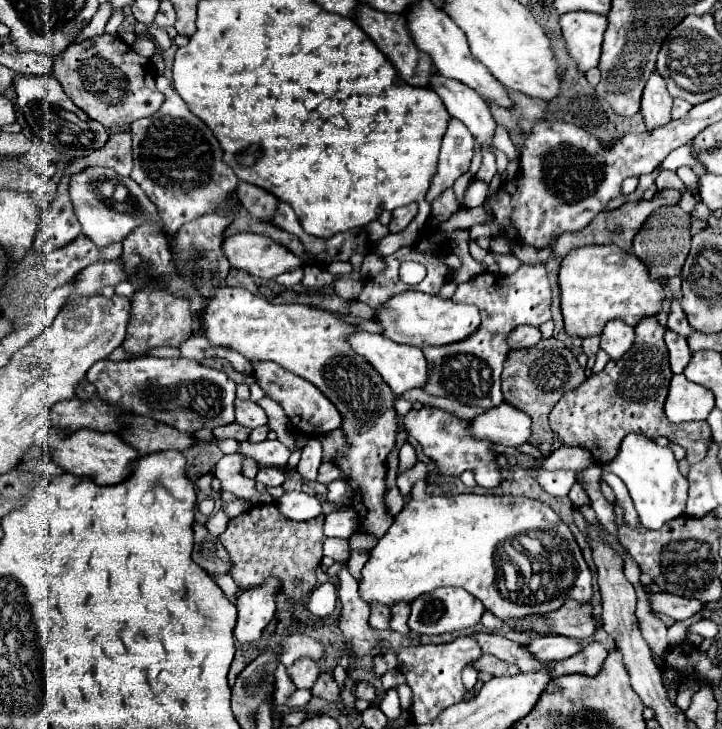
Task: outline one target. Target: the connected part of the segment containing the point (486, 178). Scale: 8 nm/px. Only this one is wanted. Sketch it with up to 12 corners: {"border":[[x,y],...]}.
{"border":[[480,148],[482,166],[476,177],[490,184],[497,172],[494,153]]}

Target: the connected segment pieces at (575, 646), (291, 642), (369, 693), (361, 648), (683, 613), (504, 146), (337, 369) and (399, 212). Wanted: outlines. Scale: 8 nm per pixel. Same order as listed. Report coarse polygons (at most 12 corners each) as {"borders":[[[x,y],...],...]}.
{"borders":[[[561,635],[533,637],[527,651],[539,661],[569,659],[583,651]],[[291,633],[281,641],[279,661],[291,667],[299,657],[319,663],[325,647],[309,635]],[[359,681],[355,685],[357,699],[373,701],[375,689],[371,683]],[[347,567],[337,573],[343,603],[339,629],[355,659],[379,651],[379,633],[367,623],[361,599]],[[653,593],[655,613],[675,621],[697,615],[705,607],[697,599]],[[497,127],[493,145],[507,155],[509,161],[519,157],[507,131]],[[217,289],[203,335],[311,381],[343,419],[331,463],[381,539],[395,395],[335,313]],[[417,205],[391,213],[389,231],[401,233],[417,215]]]}

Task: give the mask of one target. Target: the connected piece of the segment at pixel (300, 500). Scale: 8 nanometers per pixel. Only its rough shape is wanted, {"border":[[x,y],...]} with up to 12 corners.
{"border":[[285,491],[275,503],[293,521],[321,515],[319,499]]}

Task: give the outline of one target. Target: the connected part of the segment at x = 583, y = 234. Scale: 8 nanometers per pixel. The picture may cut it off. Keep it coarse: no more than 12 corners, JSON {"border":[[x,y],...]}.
{"border":[[663,189],[651,201],[599,213],[585,229],[563,233],[553,255],[585,245],[631,249],[635,231],[683,191]]}

